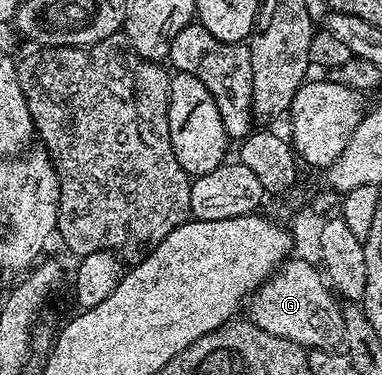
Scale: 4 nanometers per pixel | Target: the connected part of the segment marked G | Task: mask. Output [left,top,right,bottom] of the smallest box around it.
[246,257,345,351]

